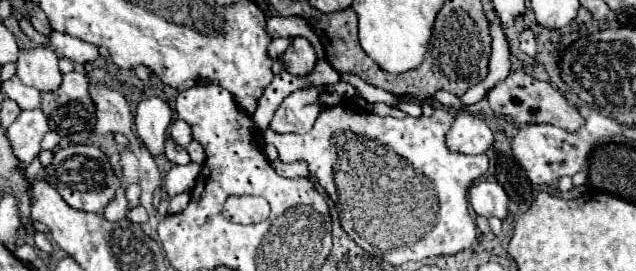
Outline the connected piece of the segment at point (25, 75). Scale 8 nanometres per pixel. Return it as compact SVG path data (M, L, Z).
M36 46L22 48L16 60L16 76L28 84L38 88L40 92L52 92L52 88L60 86L62 74L58 70L58 58L52 48Z

